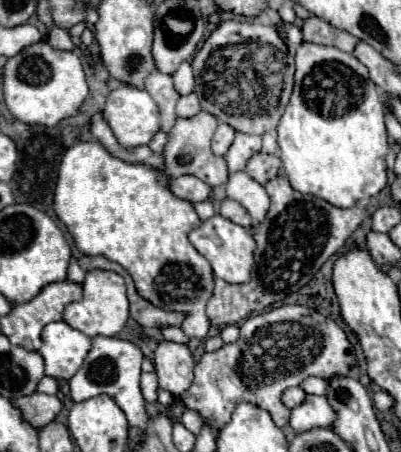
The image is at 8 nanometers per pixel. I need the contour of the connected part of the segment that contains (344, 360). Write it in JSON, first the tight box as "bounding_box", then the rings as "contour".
{"bounding_box":[180,304,356,432],"contour":[[[284,304],[272,308],[270,312],[260,312],[244,320],[244,324],[240,326],[238,342],[224,344],[216,352],[204,352],[194,368],[194,382],[186,390],[186,394],[182,394],[180,400],[184,408],[196,410],[202,416],[204,424],[216,432],[222,430],[226,422],[230,422],[230,414],[234,412],[234,406],[238,406],[240,402],[256,404],[272,416],[278,428],[284,428],[290,420],[290,408],[282,404],[282,392],[286,388],[300,386],[308,376],[318,376],[326,380],[334,376],[346,376],[352,366],[356,366],[356,352],[348,342],[344,330],[332,318],[300,304]]]}

